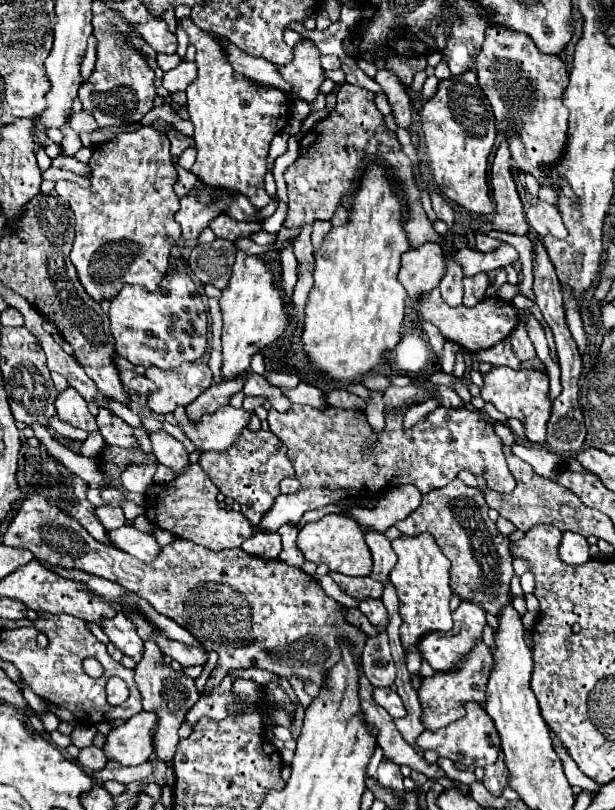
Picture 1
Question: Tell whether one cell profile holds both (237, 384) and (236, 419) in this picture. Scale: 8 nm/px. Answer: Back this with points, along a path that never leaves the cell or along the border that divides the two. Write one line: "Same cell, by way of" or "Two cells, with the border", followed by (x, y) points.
Two cells, with the border (186, 407), (190, 420), (198, 421), (202, 419), (202, 416), (213, 414), (221, 407), (229, 405)

